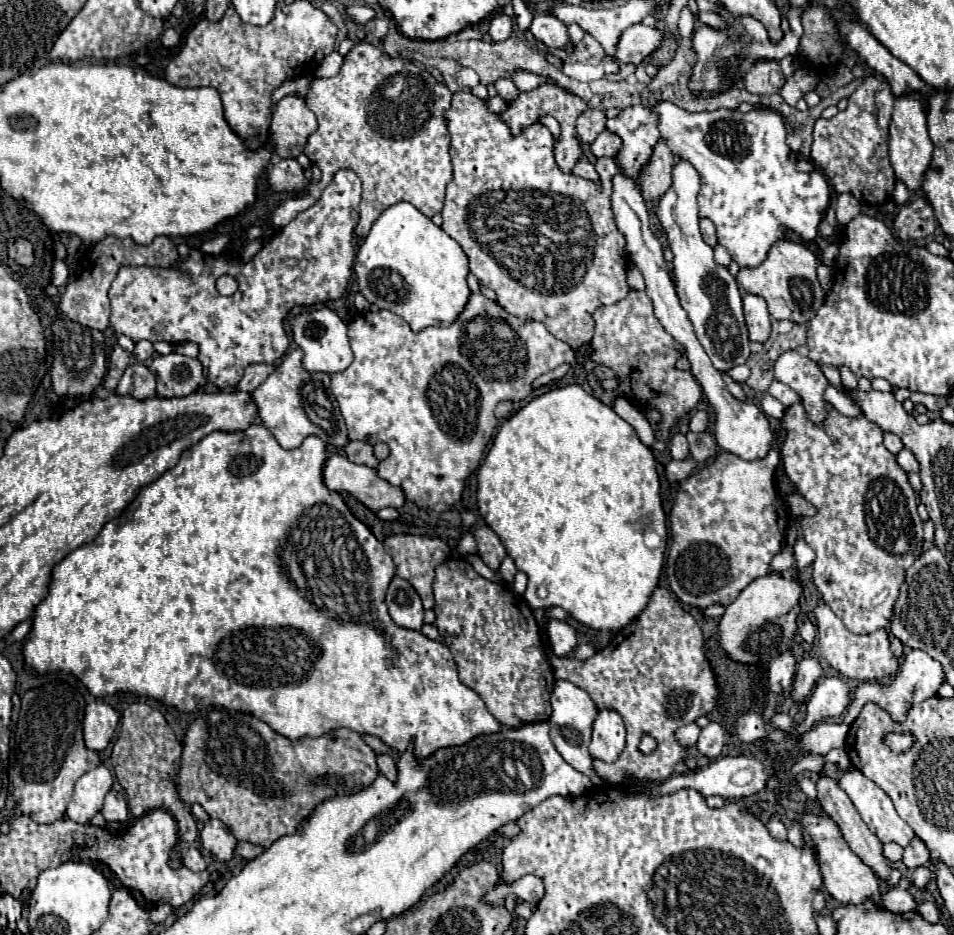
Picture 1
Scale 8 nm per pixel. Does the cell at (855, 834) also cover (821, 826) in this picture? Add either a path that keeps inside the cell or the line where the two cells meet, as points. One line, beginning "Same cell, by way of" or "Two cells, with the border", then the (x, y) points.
Two cells, with the border (827, 816), (837, 823), (851, 851), (858, 855), (859, 859), (865, 865), (868, 865), (878, 875), (880, 880)

